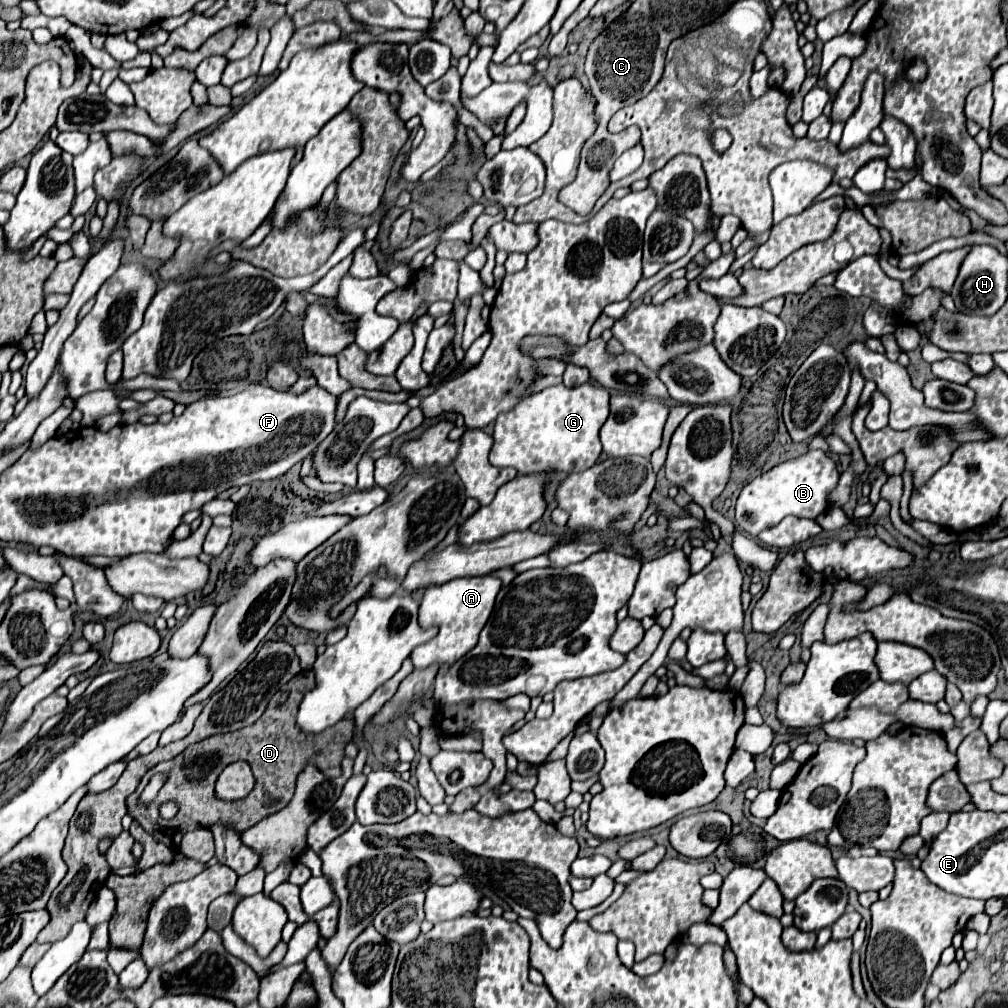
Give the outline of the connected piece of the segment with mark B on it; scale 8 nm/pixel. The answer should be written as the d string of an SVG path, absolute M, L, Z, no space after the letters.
M812 450L798 458L780 462L742 488L736 502L736 524L742 532L748 532L752 538L756 538L760 532L776 526L790 514L802 518L818 518L818 514L824 514L830 508L828 494L836 488L838 478L840 472L836 462L830 460L822 450Z

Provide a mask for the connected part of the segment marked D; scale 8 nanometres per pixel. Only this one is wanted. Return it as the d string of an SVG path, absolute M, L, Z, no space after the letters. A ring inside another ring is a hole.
M312 670L300 672L280 690L280 694L270 698L266 712L252 726L248 726L244 730L236 730L236 732L216 734L212 738L196 742L190 748L186 748L182 754L178 754L176 758L172 758L168 762L160 762L156 768L148 770L148 774L142 778L142 784L138 786L138 790L126 798L128 814L150 834L160 832L166 836L174 836L176 832L188 832L194 828L210 828L214 824L224 824L236 832L242 832L248 826L254 826L258 820L266 818L268 814L282 810L286 806L286 802L292 798L292 792L296 786L296 776L306 766L308 756L319 753L317 759L314 759L314 763L322 771L340 766L340 762L344 758L344 746L352 740L352 734L354 734L354 716L352 714L346 714L336 726L324 730L322 734L304 734L294 726L298 704L300 704L302 696L314 688L314 684L316 682L314 682ZM282 692L288 692L288 700L284 704L278 704L278 698L282 696ZM236 760L248 760L248 764L252 766L254 778L256 778L256 786L242 800L234 800L234 802L218 800L214 796L214 782L220 776L220 772L230 762L236 762ZM154 774L166 774L168 780L164 782L156 800L150 802L148 806L144 806L138 802L138 796ZM162 802L178 804L178 814L175 818L168 821L160 816L158 808Z

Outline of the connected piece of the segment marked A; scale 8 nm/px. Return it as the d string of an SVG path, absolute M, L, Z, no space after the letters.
M472 576L472 578L458 578L440 586L430 586L420 602L420 610L418 610L418 622L424 630L436 626L438 634L418 646L412 652L412 664L414 668L428 668L432 664L456 664L468 650L472 650L478 642L478 634L484 628L484 624L488 622L492 608L494 608L494 600L496 594L500 590L500 580L494 576Z

